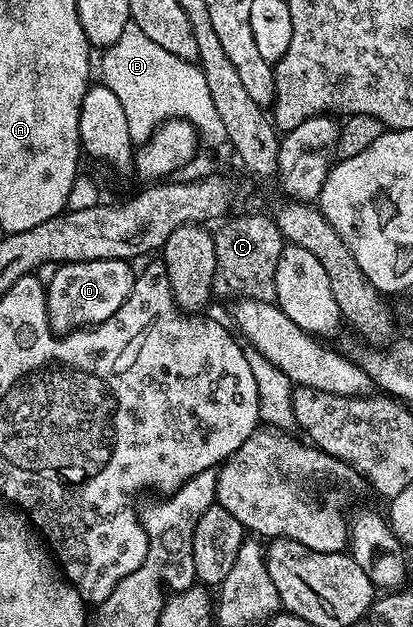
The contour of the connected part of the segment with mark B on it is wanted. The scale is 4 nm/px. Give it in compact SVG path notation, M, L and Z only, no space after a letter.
M131 22L122 30L118 40L107 47L103 54L101 81L121 101L133 143L147 142L161 123L183 118L195 127L201 148L191 161L182 167L181 179L196 181L217 175L228 158L231 159L232 149L226 136L226 128L219 119L210 88L206 85L206 78L199 65L184 61L166 48L159 47L150 36L146 36Z

